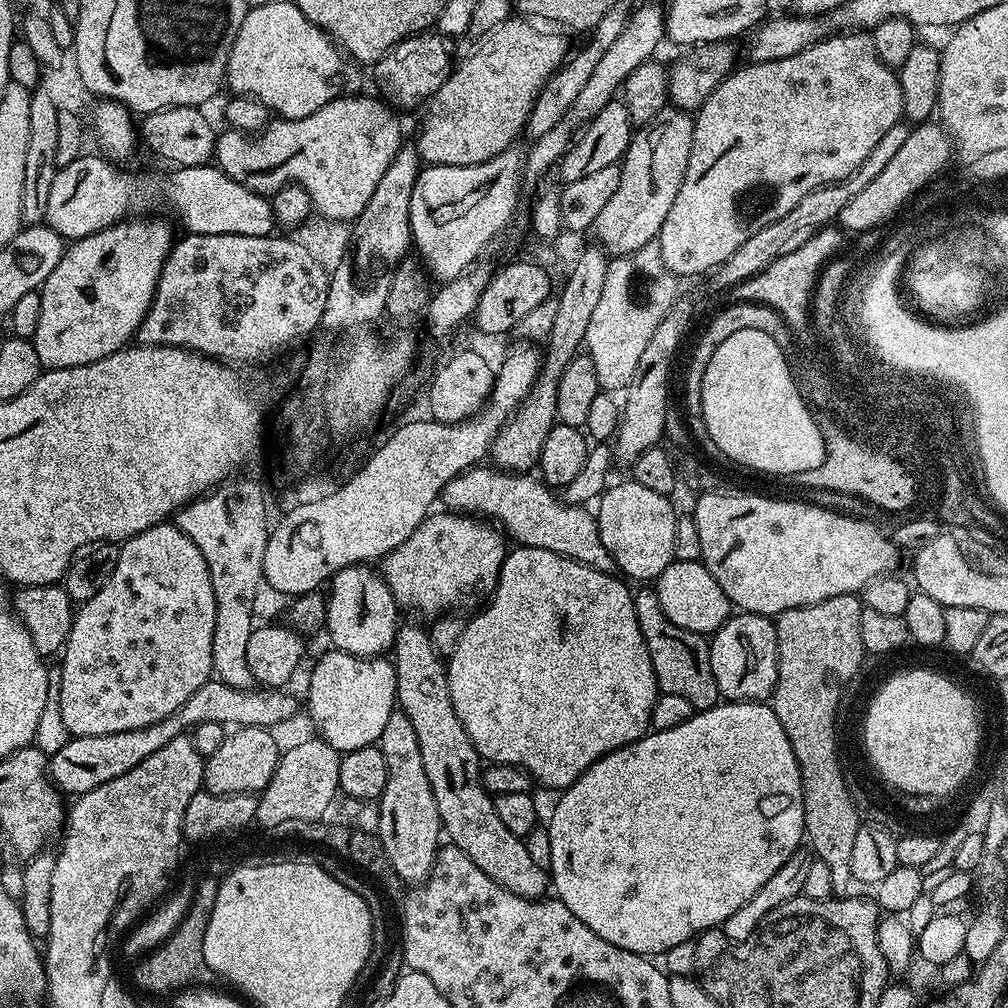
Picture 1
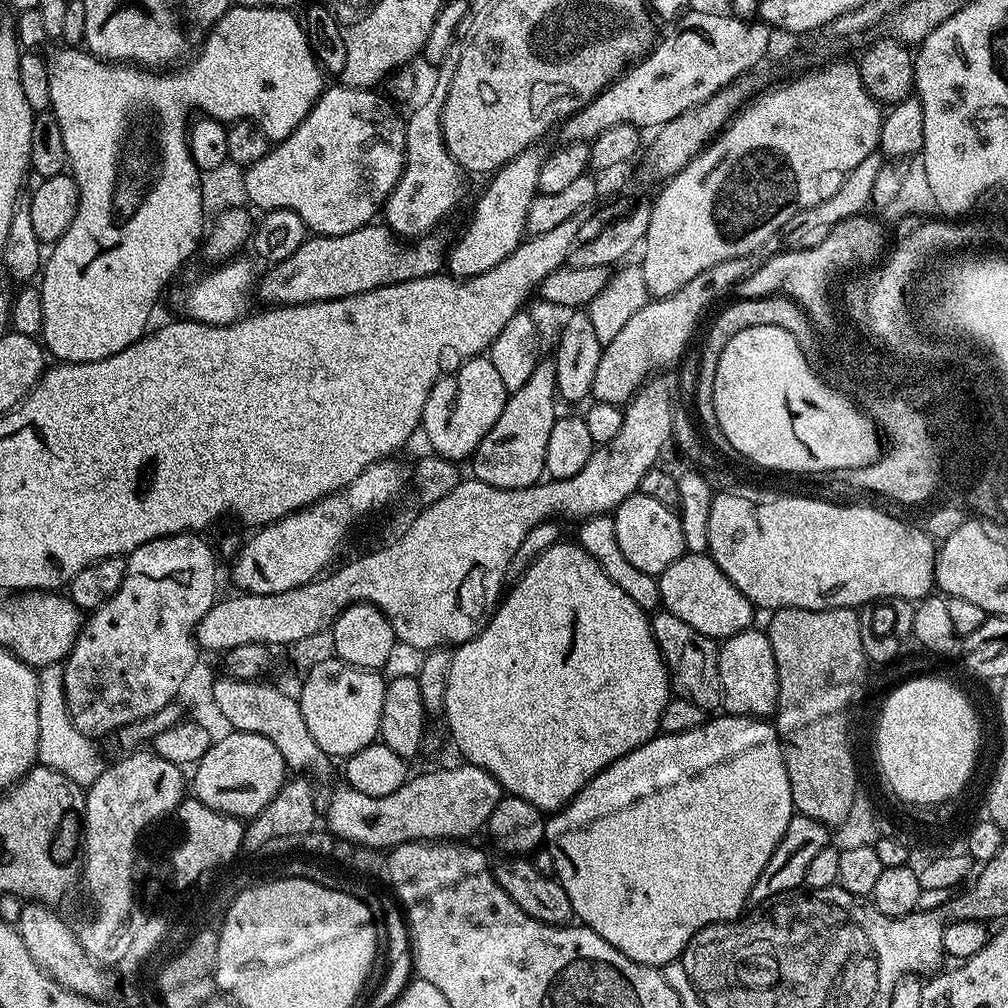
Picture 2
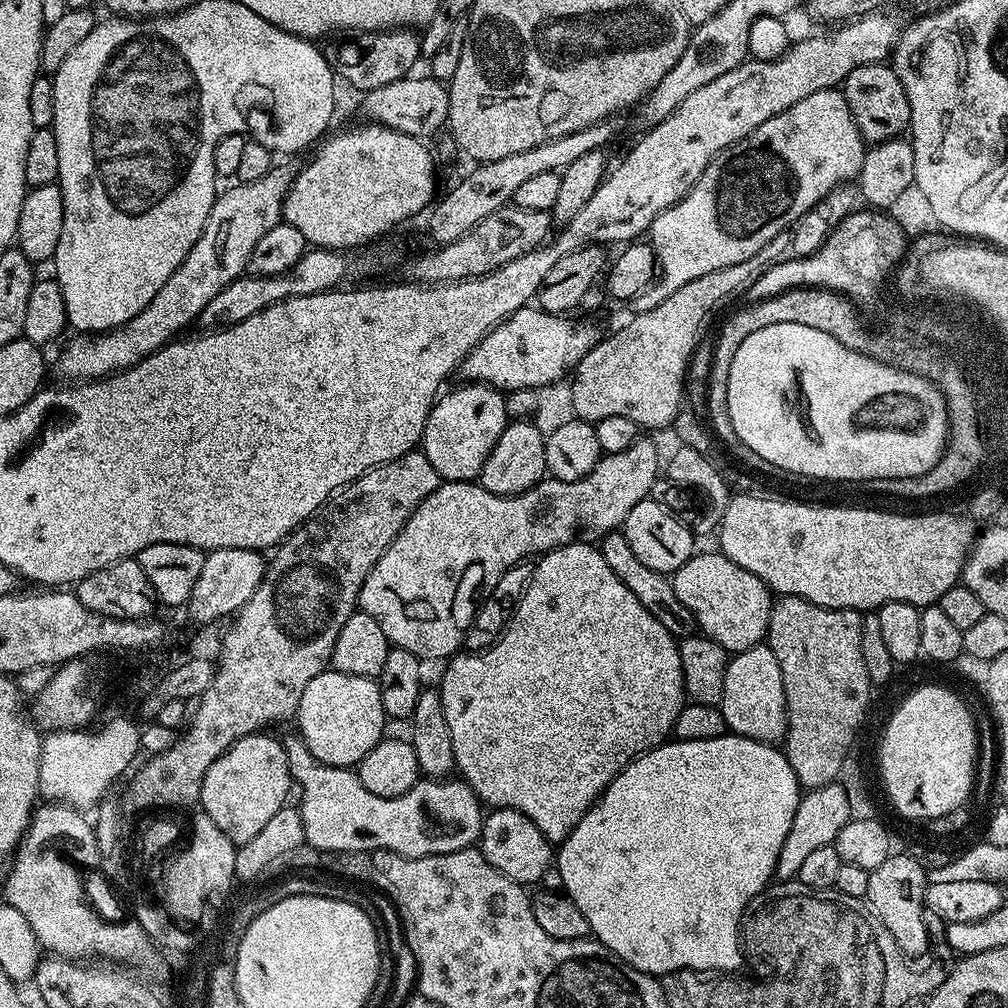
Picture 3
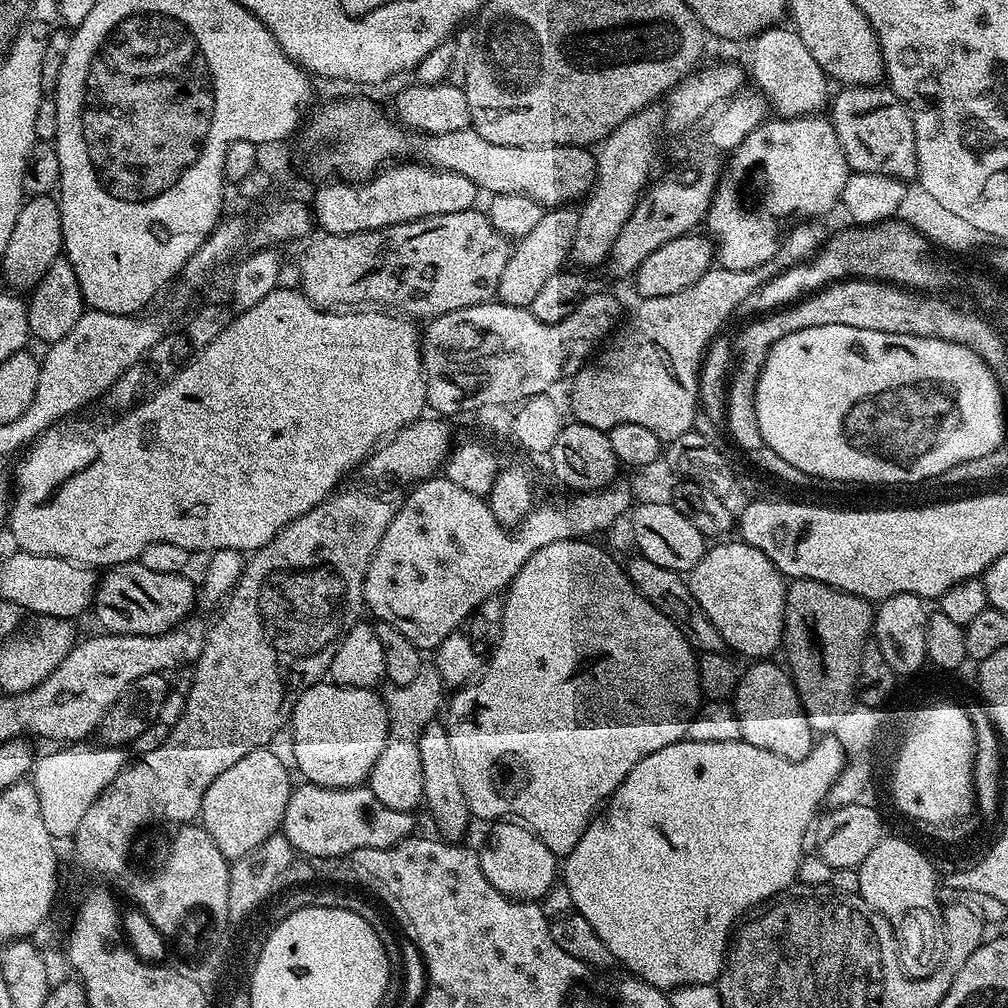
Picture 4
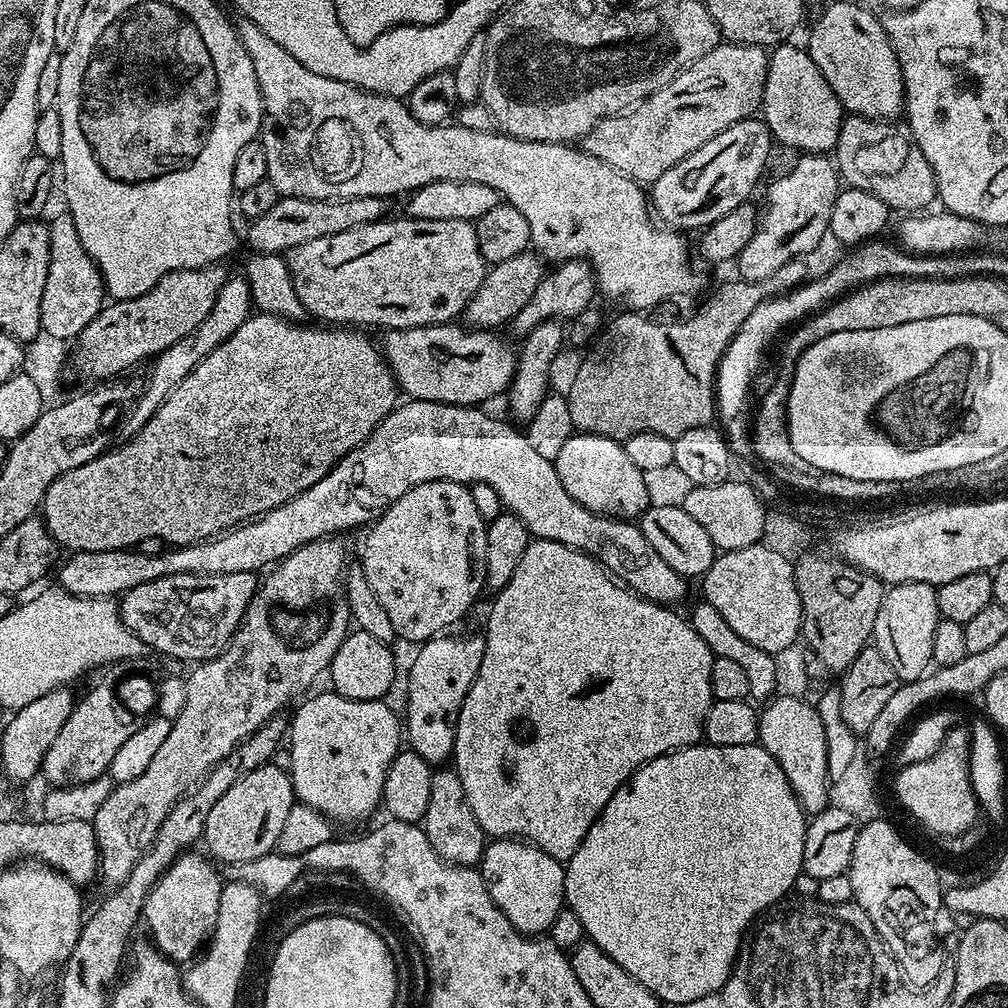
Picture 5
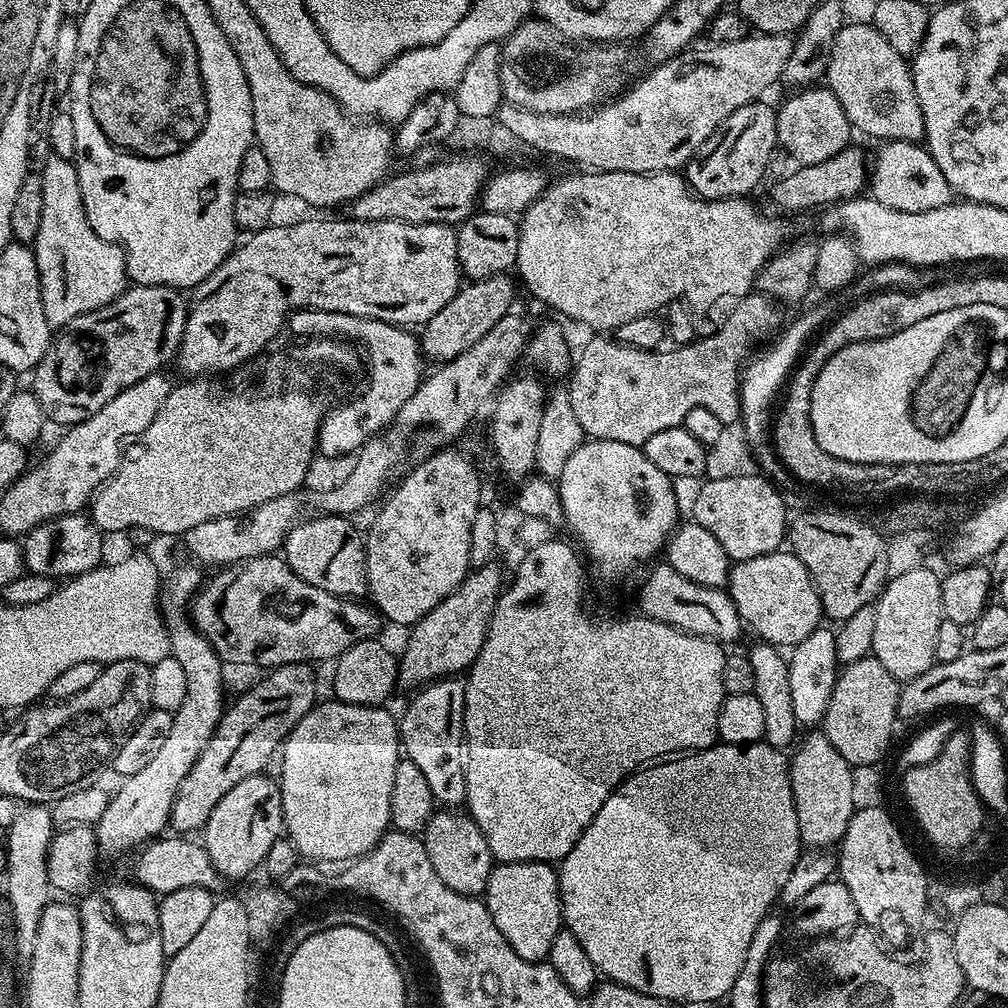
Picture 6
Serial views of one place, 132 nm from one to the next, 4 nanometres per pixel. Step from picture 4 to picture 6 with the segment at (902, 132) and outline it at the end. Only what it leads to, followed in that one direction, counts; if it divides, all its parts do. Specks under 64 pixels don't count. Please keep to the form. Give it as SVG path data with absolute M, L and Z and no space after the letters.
M886 140L877 148L880 149L876 152L876 161L870 164L871 199L882 202L882 206L890 206L890 210L902 210L906 214L922 214L953 203L950 182L946 182L946 174L938 170L938 162L934 162L923 143Z

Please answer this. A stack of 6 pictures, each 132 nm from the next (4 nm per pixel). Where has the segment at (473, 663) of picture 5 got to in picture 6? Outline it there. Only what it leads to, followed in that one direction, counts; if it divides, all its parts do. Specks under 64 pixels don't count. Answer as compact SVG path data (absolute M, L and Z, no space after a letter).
M460 678L433 680L415 693L408 709L398 720L403 755L426 777L437 805L456 810L466 800L464 777L464 686Z

